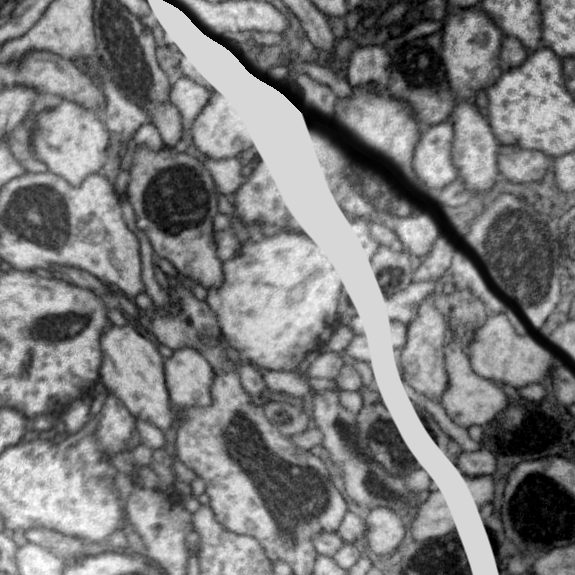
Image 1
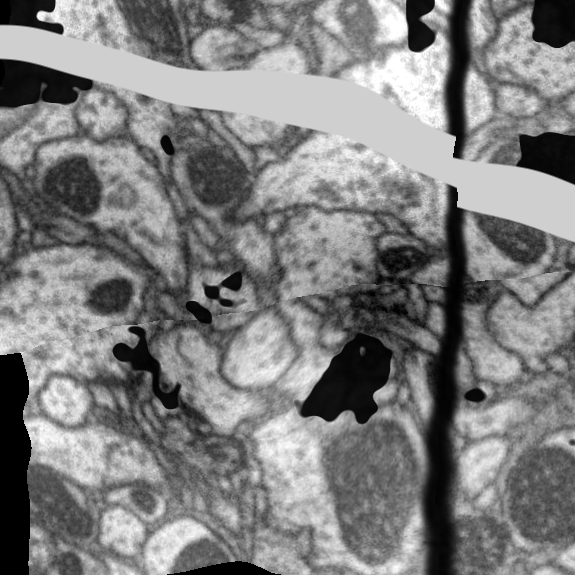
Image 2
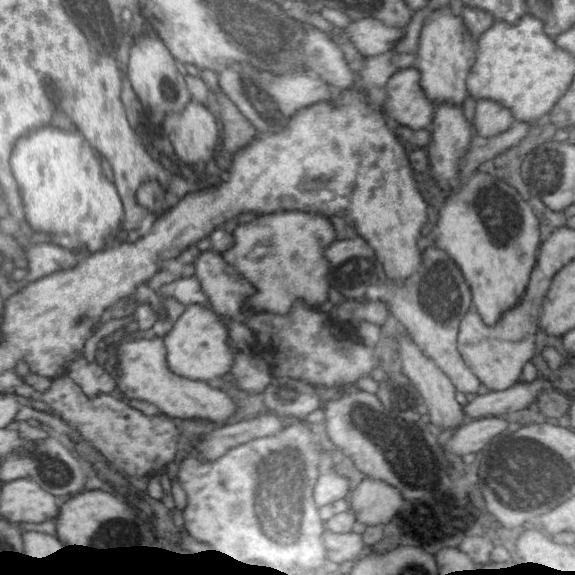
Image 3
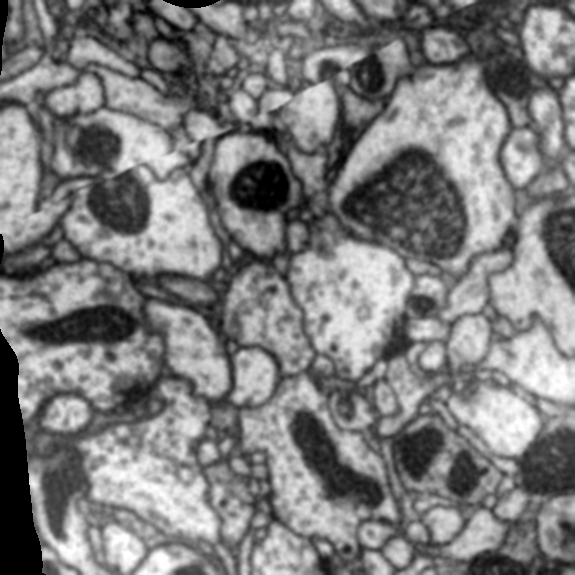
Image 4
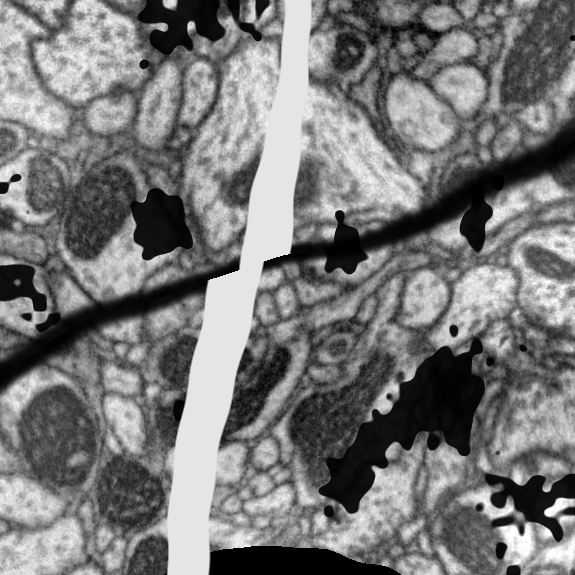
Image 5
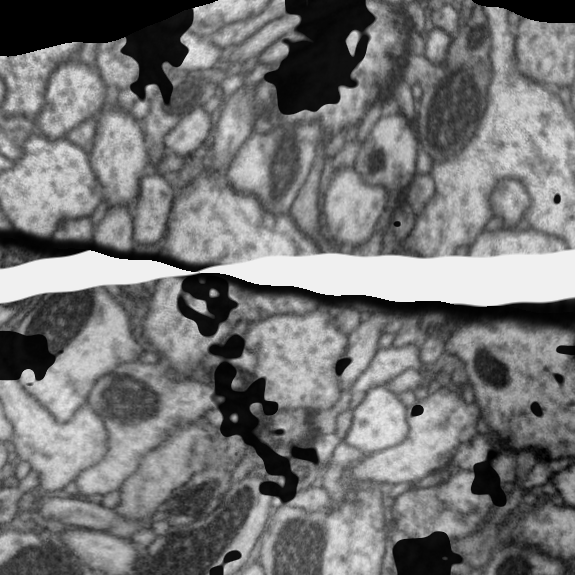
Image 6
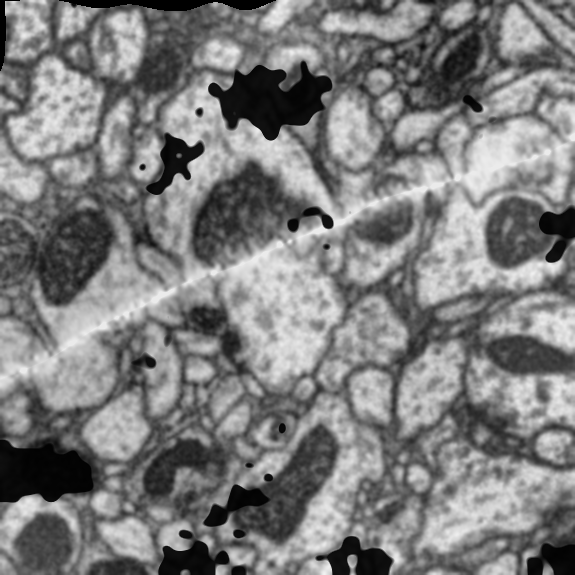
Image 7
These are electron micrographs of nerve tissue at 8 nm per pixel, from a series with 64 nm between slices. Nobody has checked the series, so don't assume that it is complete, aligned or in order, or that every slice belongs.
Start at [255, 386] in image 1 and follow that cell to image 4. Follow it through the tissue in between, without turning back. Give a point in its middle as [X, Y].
[323, 366]

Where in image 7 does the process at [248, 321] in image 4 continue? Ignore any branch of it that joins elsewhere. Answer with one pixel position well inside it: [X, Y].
[373, 332]

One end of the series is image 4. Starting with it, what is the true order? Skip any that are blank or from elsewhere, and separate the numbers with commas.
4, 7, 1, 5, 2, 6, 3

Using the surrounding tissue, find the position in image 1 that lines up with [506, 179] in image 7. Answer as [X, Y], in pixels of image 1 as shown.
[47, 165]

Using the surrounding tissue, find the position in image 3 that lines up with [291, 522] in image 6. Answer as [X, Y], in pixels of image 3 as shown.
[292, 438]

